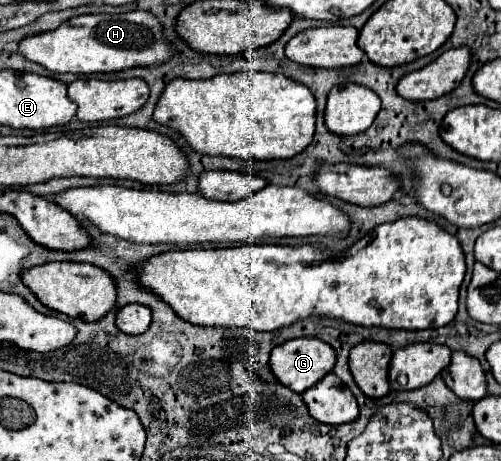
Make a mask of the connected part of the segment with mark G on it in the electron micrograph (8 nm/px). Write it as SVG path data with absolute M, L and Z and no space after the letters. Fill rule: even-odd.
M296 338L276 346L270 354L270 368L274 376L294 392L306 392L310 386L314 386L326 374L330 374L334 370L334 364L336 364L334 348L318 338Z

